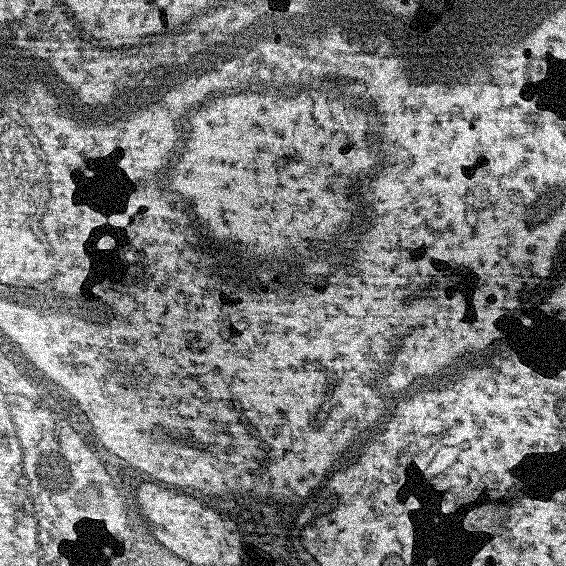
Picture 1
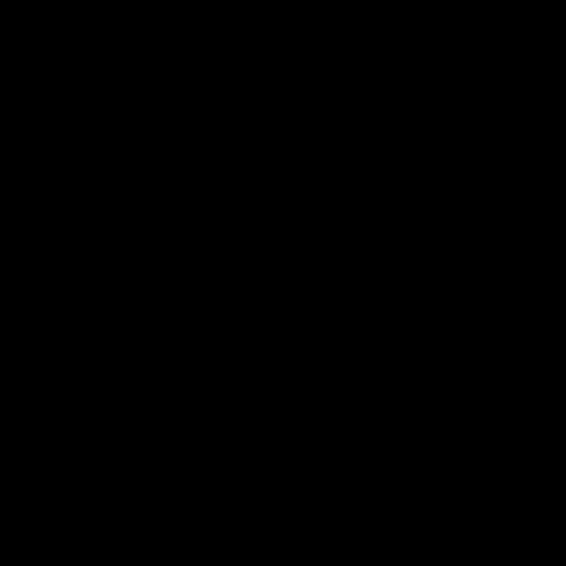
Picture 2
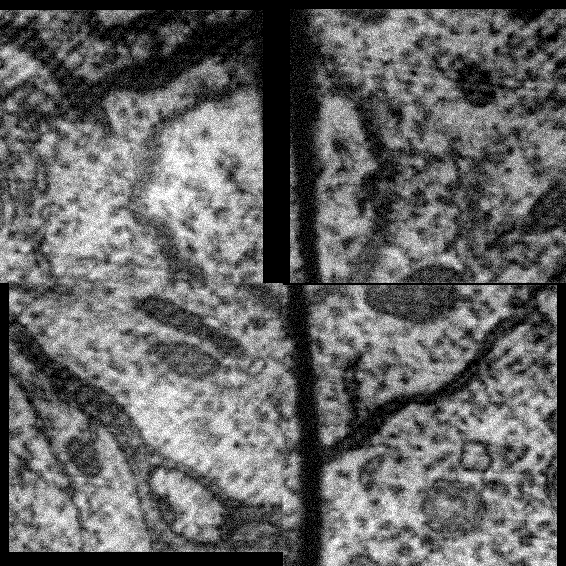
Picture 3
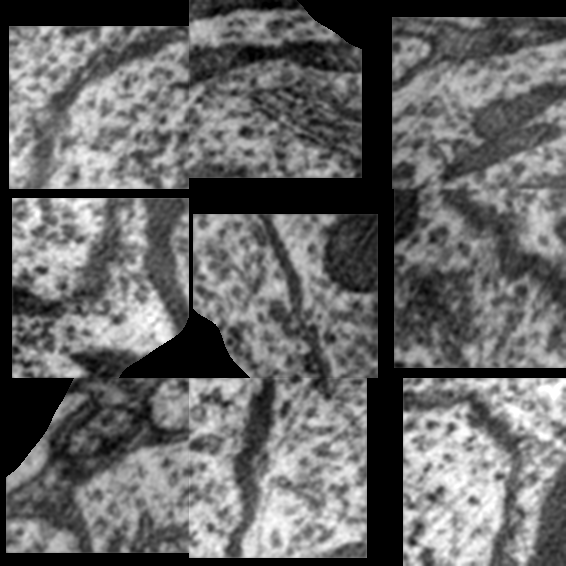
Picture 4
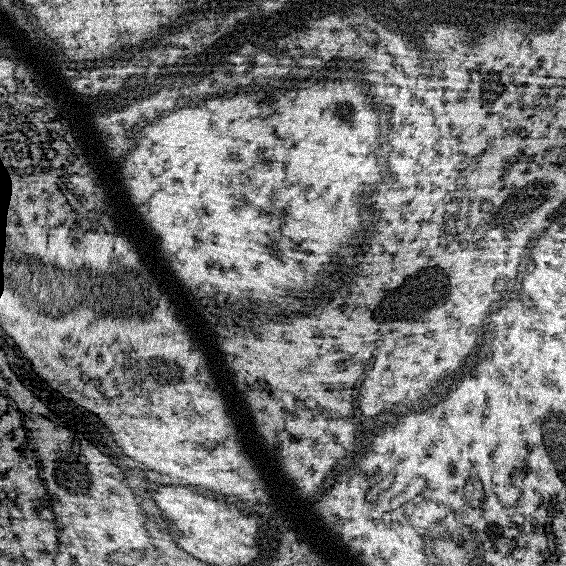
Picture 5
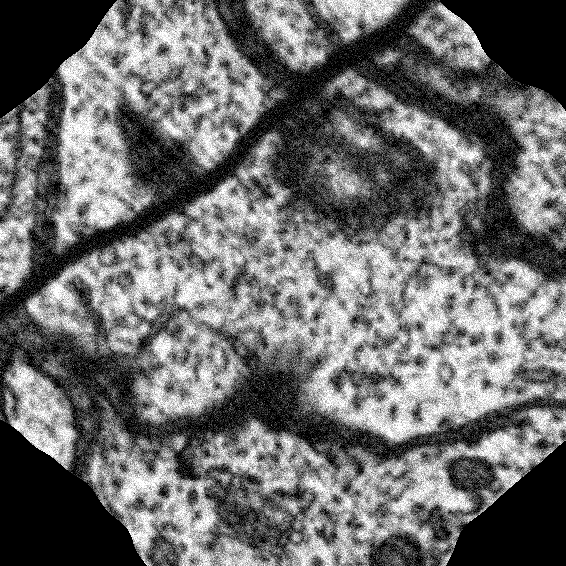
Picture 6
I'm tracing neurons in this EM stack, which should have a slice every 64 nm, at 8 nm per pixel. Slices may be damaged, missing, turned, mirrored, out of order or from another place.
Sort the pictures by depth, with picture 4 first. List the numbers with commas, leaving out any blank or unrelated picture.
4, 3, 5, 1, 6

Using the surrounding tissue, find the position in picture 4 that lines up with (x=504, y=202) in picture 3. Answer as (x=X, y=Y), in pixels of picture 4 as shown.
(x=427, y=344)

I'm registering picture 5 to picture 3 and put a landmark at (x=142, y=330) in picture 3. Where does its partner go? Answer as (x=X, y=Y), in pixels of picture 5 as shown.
(x=118, y=339)

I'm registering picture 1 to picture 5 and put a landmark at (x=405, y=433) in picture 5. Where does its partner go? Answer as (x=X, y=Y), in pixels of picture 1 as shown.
(x=433, y=414)

